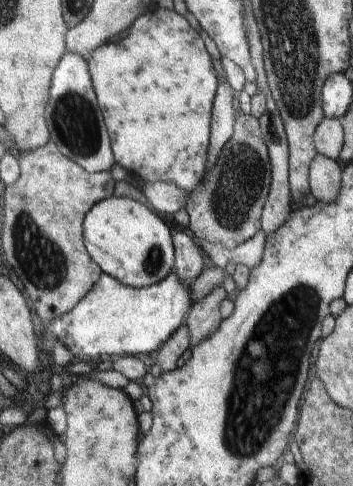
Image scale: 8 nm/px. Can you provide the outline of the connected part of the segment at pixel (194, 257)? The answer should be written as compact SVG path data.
M176 232L173 235L175 245L175 272L186 284L191 284L200 277L204 269L204 253L202 249L190 239L188 233Z

